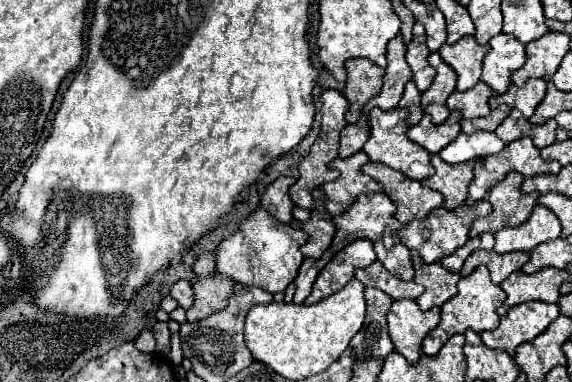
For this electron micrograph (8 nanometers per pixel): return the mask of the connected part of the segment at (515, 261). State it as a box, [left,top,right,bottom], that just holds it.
[461,251,529,285]

